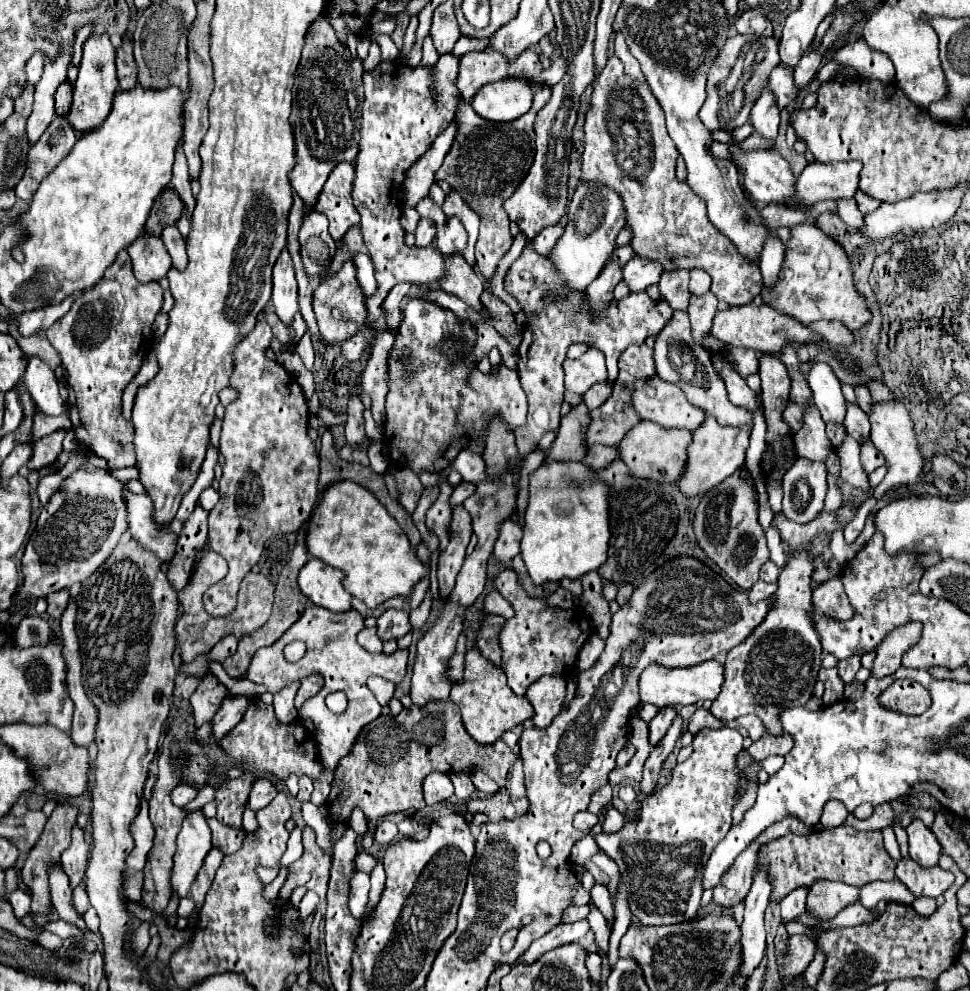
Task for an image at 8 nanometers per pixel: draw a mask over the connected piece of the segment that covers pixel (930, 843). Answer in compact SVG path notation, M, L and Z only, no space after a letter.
M914 820L906 832L908 832L908 844L910 844L910 858L918 862L922 868L936 866L942 854L942 848L936 836L932 834L932 830L926 828L922 822Z

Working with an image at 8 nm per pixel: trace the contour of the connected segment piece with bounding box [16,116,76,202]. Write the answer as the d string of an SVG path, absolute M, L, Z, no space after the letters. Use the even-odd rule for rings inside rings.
M56 116L48 130L38 138L38 142L30 148L28 168L20 184L16 186L16 196L24 202L30 202L40 182L64 160L72 146L76 144L76 132L68 124L66 116Z

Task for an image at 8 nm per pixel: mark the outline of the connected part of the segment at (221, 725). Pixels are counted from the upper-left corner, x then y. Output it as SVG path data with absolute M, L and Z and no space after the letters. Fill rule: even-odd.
M234 696L222 702L220 710L216 712L216 716L212 718L212 738L214 742L220 742L242 718L242 714L248 708L248 698L244 696Z

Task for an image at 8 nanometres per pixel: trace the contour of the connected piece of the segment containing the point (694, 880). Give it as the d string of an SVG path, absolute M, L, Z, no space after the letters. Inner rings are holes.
M702 728L694 736L694 752L682 764L676 764L672 778L658 792L642 800L640 820L626 822L618 834L598 834L596 842L620 868L620 878L628 888L630 912L644 926L668 926L688 922L696 916L702 896L702 870L712 848L728 834L732 826L732 808L740 788L740 770L736 756L742 750L742 734L730 728Z

